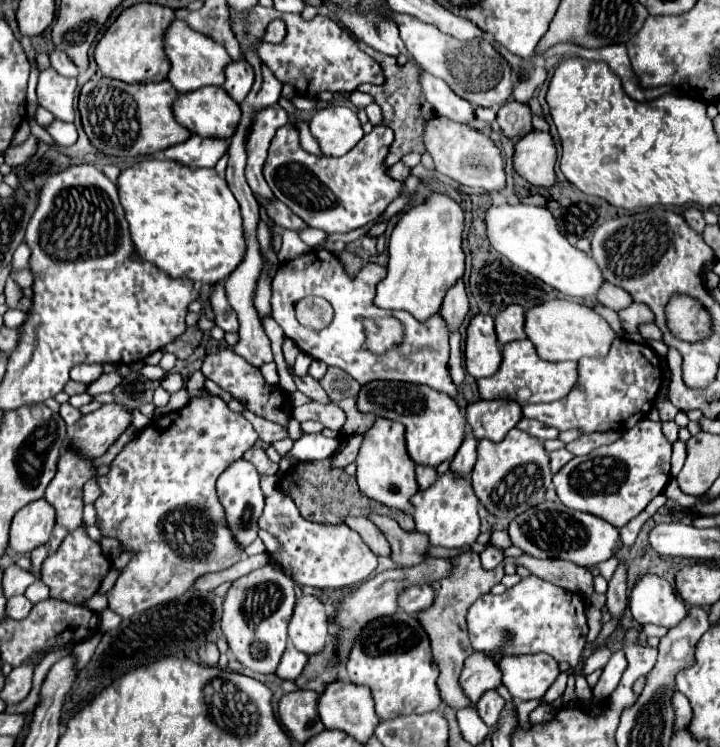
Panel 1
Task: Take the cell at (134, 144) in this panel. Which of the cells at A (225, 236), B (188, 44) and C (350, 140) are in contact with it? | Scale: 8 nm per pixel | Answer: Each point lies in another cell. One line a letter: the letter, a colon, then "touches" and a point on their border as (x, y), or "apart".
A: touches (144, 156)
B: touches (172, 86)
C: apart

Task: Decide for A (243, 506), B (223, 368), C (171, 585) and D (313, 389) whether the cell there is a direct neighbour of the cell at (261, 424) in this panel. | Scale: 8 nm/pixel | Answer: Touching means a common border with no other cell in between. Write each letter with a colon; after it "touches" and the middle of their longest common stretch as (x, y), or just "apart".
A: apart
B: touches (265, 418)
C: touches (250, 423)
D: apart

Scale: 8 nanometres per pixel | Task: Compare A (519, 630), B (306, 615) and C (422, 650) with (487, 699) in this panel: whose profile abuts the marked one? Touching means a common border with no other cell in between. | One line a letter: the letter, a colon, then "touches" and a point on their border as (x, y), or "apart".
A: apart
B: apart
C: apart

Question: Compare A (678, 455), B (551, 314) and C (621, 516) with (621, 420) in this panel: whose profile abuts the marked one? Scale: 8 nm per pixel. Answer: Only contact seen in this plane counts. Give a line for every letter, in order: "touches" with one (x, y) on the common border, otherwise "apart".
A: apart
B: touches (598, 356)
C: touches (635, 425)

